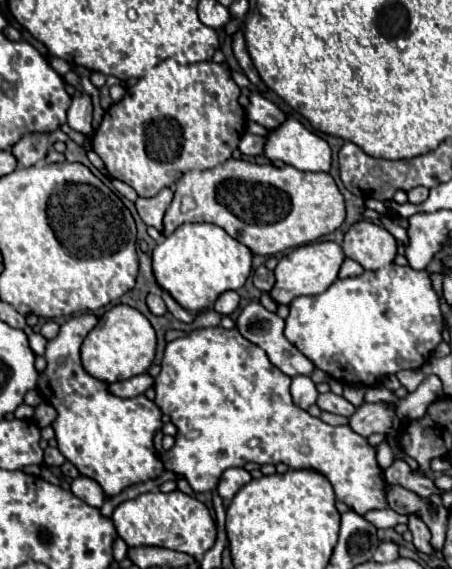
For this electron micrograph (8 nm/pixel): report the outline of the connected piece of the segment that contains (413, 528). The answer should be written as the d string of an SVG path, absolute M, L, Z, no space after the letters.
M410 515L408 529L410 529L410 533L412 533L412 541L414 541L416 549L420 549L420 551L424 551L424 553L434 553L432 547L428 547L428 539L430 539L428 527L426 527L426 523L424 523L418 515Z

